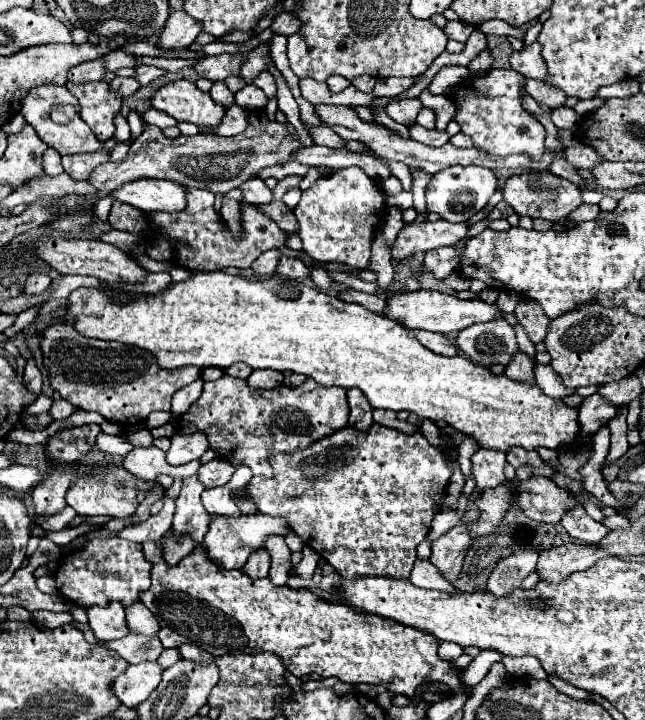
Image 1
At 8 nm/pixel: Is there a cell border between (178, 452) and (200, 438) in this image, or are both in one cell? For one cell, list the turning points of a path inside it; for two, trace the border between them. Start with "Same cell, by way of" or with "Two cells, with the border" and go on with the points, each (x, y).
Same cell, by way of (194, 456)

